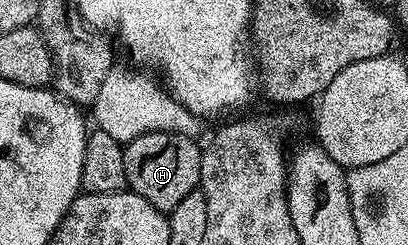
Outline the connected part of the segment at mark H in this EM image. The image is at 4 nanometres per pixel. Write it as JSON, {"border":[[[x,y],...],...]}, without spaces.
{"border":[[[145,132],[145,136],[137,136],[133,141],[126,143],[123,148],[125,156],[125,180],[131,193],[141,196],[141,200],[149,200],[153,208],[170,212],[189,196],[189,192],[200,189],[199,177],[201,176],[201,160],[203,150],[195,143],[196,139],[189,134],[169,132]]]}

